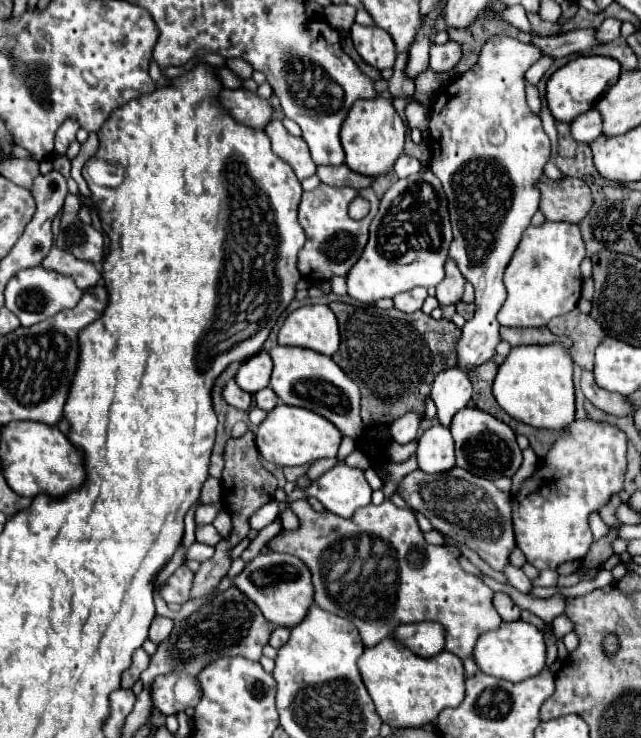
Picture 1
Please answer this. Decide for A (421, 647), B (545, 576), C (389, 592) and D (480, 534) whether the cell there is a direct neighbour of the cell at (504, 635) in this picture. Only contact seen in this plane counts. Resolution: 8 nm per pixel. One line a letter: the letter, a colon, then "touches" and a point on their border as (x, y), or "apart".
A: apart
B: apart
C: touches (483, 633)
D: apart

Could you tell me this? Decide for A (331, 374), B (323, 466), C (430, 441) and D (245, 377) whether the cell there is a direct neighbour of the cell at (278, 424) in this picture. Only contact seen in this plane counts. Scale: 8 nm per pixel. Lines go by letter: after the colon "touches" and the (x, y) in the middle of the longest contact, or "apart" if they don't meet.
A: touches (315, 413)
B: touches (323, 458)
C: apart
D: apart

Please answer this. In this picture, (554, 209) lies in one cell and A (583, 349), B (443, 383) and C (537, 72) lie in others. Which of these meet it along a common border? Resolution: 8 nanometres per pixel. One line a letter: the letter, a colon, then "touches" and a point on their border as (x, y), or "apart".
A: apart
B: touches (540, 192)
C: apart

